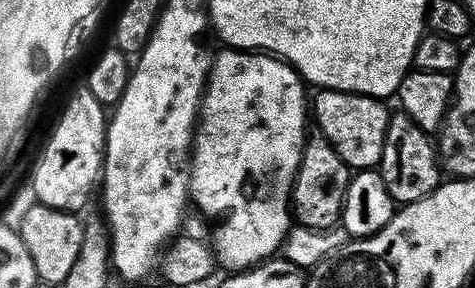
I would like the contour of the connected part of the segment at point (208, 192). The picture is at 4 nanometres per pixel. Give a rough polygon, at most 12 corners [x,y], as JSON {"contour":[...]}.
{"contour":[[214,55],[191,200],[222,269],[291,232],[307,131],[284,60]]}

